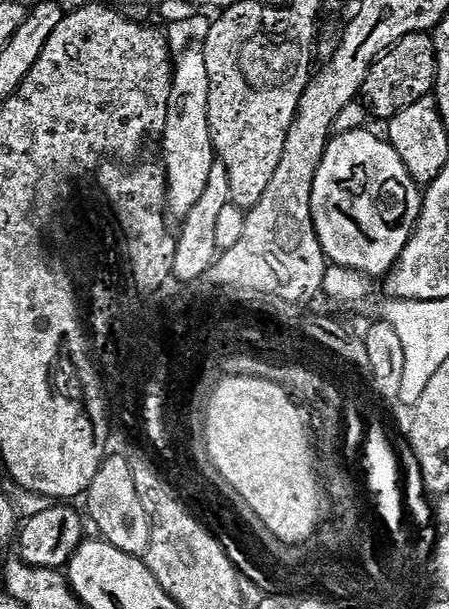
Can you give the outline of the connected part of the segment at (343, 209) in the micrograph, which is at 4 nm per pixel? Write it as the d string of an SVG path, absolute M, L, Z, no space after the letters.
M367 128L355 129L349 133L337 133L328 142L328 150L324 152L322 163L316 172L314 179L314 191L312 192L312 222L316 228L316 234L320 240L320 246L324 252L325 258L332 265L341 265L343 269L351 269L357 275L363 275L365 278L377 277L383 279L392 272L395 265L399 263L400 257L403 255L404 248L408 240L416 231L416 221L420 217L422 208L422 189L417 185L416 180L410 175L410 171L406 171L406 163L402 163L402 159L398 157L398 151L394 151L394 147L383 136L375 137L374 134L368 133Z

